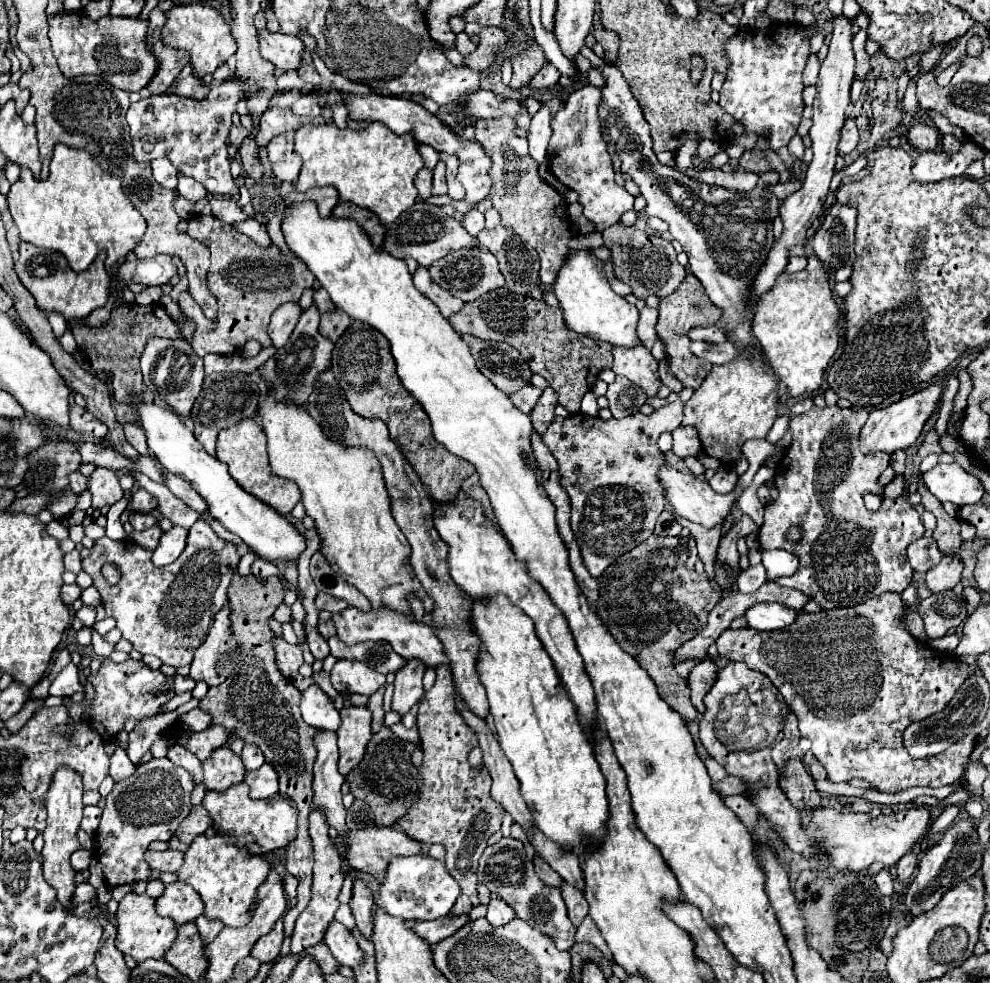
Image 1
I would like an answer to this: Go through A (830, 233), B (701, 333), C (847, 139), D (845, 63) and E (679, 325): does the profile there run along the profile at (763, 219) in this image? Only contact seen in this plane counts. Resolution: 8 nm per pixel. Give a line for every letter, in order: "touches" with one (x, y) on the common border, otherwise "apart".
A: apart
B: touches (723, 330)
C: apart
D: touches (759, 271)
E: touches (707, 294)

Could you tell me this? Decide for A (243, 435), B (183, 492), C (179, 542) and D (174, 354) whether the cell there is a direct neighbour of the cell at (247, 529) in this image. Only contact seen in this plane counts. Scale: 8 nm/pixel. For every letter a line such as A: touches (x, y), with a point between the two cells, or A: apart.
A: touches (246, 490)
B: touches (191, 486)
C: apart
D: touches (170, 407)

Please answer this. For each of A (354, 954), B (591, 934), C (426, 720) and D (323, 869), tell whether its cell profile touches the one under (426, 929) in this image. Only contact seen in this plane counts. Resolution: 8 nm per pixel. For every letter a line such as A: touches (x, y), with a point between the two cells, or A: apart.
A: apart
B: apart
C: touches (459, 915)
D: apart

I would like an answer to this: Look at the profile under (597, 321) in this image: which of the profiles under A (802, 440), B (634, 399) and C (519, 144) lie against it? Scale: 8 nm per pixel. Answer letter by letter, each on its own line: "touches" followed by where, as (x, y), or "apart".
A: apart
B: apart
C: touches (564, 261)

